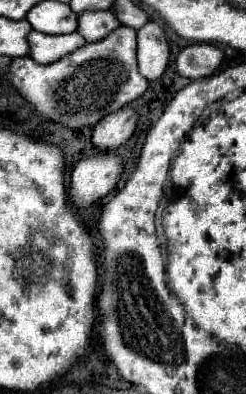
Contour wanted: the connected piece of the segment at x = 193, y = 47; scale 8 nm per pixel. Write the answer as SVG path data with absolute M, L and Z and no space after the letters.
M190 44L176 56L176 72L184 78L206 78L216 72L222 62L222 50L212 44Z

